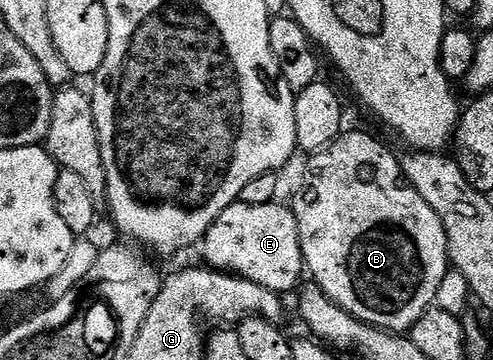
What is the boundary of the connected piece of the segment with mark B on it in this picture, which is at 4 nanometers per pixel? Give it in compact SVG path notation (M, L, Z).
M352 130L341 133L325 150L313 153L308 162L308 175L304 178L304 183L296 190L296 195L290 201L290 208L298 220L298 232L300 233L300 247L304 257L304 265L307 273L312 273L315 285L326 297L338 304L338 308L345 310L350 316L362 320L371 326L377 326L379 330L389 332L408 332L412 326L424 315L436 301L438 286L442 283L442 278L446 276L450 269L448 261L448 237L442 228L442 220L438 220L434 208L418 196L418 192L405 181L404 172L400 168L400 159L394 153L391 154L386 147L382 146L378 139L371 138L368 134L363 134L360 130Z

